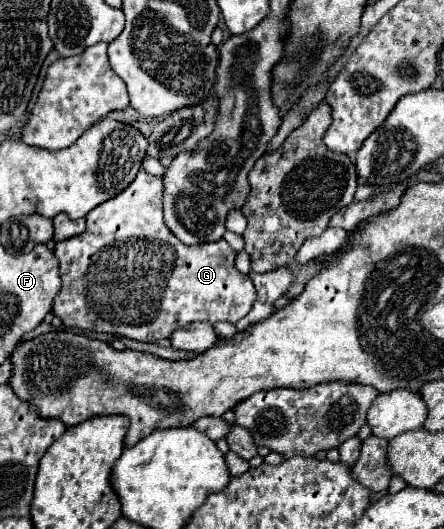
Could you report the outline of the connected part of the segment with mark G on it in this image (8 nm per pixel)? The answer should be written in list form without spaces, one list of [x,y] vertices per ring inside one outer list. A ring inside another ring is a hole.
[[[140,169],[140,173],[136,175],[136,181],[132,181],[132,185],[128,189],[124,189],[124,193],[116,195],[112,201],[104,201],[104,205],[98,205],[92,213],[88,213],[84,233],[76,235],[68,241],[56,243],[54,255],[60,263],[62,287],[60,287],[60,293],[56,295],[56,299],[52,303],[52,315],[60,317],[66,327],[78,327],[78,329],[98,331],[98,333],[112,333],[112,335],[130,337],[130,339],[136,339],[136,341],[160,341],[160,339],[168,339],[172,335],[172,329],[178,329],[180,325],[188,325],[188,323],[194,323],[194,321],[208,321],[208,323],[228,321],[228,323],[236,323],[238,319],[248,315],[248,311],[252,309],[252,303],[256,301],[256,289],[254,289],[250,277],[242,275],[234,267],[236,251],[232,251],[230,245],[224,239],[214,241],[214,243],[204,243],[204,245],[184,245],[180,239],[176,239],[174,233],[166,227],[164,217],[162,217],[162,193],[164,193],[162,177],[154,177],[154,175],[146,173],[144,169]]]

